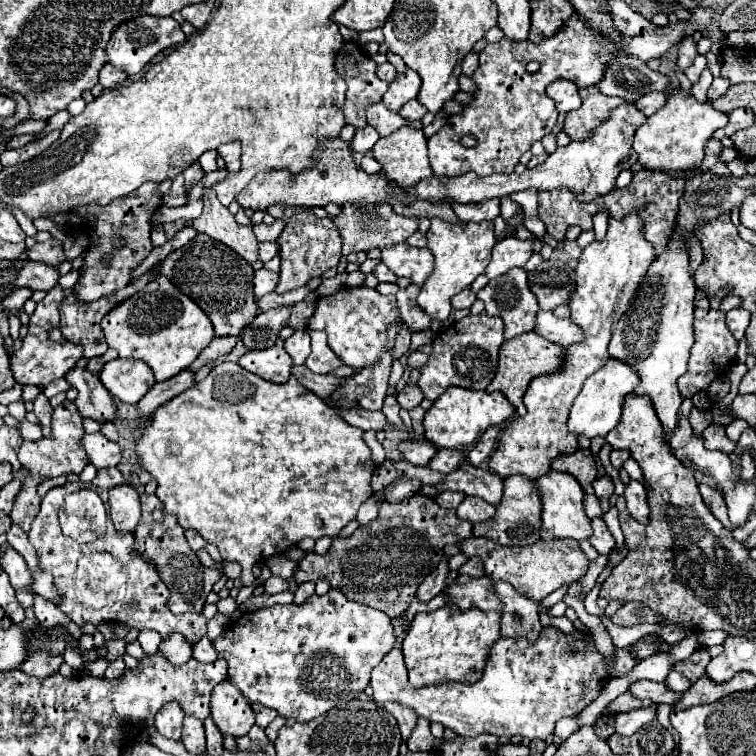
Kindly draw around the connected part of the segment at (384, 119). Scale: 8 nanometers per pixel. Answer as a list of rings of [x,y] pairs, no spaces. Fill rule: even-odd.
[[[382,102],[368,105],[366,108],[366,118],[368,124],[372,124],[382,136],[388,136],[388,134],[392,134],[394,130],[398,130],[402,126],[422,128],[420,122],[406,122],[404,118],[398,118],[398,114],[386,110],[386,106]]]

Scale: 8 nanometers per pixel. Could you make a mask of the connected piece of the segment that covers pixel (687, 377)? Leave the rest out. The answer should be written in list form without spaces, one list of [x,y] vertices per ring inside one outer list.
[[[708,308],[708,310],[694,310],[694,346],[692,346],[692,356],[688,362],[688,370],[684,376],[678,378],[678,392],[682,398],[692,398],[698,392],[708,390],[708,386],[726,374],[728,366],[736,360],[736,350],[738,350],[738,340],[730,334],[724,322],[724,314],[720,310]]]

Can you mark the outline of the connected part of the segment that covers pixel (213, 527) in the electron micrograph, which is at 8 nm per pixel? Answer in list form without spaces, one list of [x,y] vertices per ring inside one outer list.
[[[234,362],[218,364],[202,382],[194,384],[192,388],[188,388],[180,396],[176,396],[170,402],[162,404],[152,414],[150,424],[144,430],[144,436],[136,444],[136,450],[138,450],[142,466],[158,482],[156,496],[162,500],[164,510],[170,512],[170,514],[176,514],[178,516],[178,524],[184,530],[196,530],[206,542],[214,544],[220,550],[222,560],[238,562],[242,566],[240,580],[242,580],[244,586],[250,586],[254,582],[252,566],[258,564],[260,560],[266,562],[268,558],[272,558],[276,554],[284,554],[286,548],[296,546],[302,538],[318,540],[322,536],[332,536],[332,538],[338,536],[338,532],[350,520],[356,518],[356,512],[358,512],[360,504],[372,496],[370,478],[372,478],[372,474],[376,470],[376,464],[372,460],[372,452],[366,446],[366,442],[362,440],[362,430],[346,424],[336,408],[328,406],[322,398],[318,398],[316,394],[306,390],[302,384],[298,384],[298,380],[294,376],[286,384],[272,384],[272,382],[266,382],[266,380],[254,376],[252,372],[246,372],[244,368],[240,368]]]

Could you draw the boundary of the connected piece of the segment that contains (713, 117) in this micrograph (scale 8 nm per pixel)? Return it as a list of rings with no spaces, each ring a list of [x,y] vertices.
[[[670,88],[666,92],[666,106],[652,114],[634,136],[634,150],[646,170],[696,170],[696,164],[704,160],[704,144],[712,138],[714,130],[726,126],[728,116],[714,110],[710,102],[698,102],[690,92]]]

